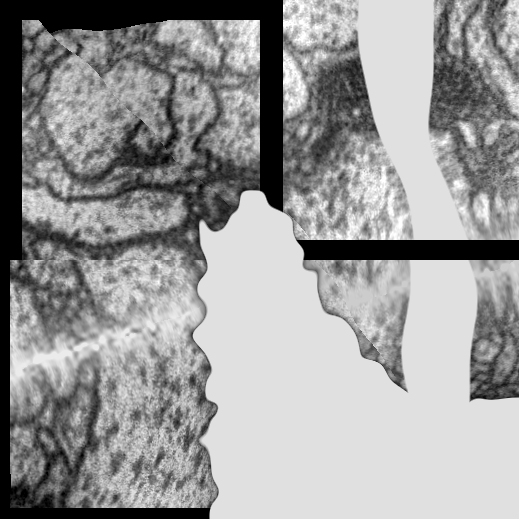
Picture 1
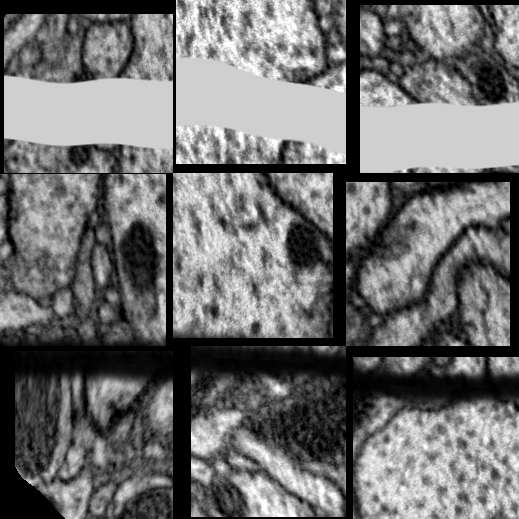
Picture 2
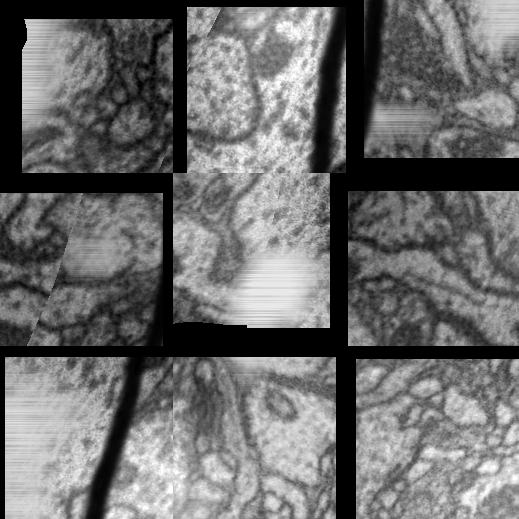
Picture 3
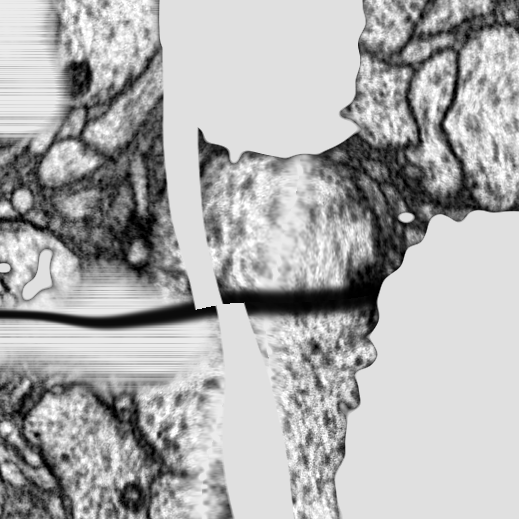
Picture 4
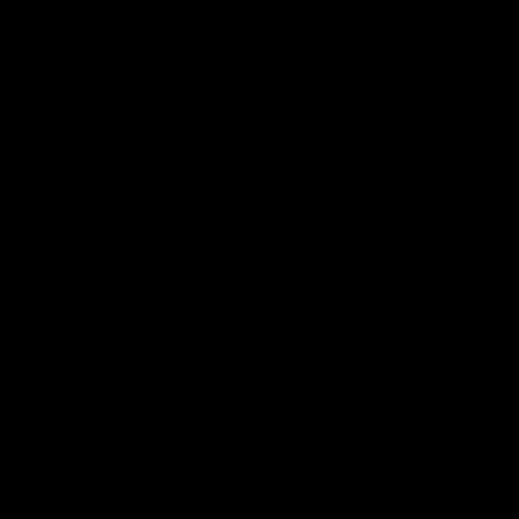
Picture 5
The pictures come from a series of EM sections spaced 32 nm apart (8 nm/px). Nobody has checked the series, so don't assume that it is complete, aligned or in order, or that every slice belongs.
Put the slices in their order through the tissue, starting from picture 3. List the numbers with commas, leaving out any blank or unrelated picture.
3, 2, 1, 4

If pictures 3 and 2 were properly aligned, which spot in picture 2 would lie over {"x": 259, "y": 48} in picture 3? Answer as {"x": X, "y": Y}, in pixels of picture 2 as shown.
{"x": 316, "y": 241}

